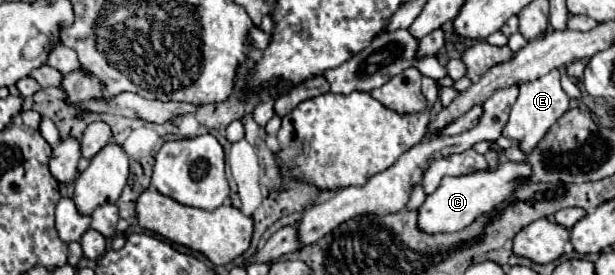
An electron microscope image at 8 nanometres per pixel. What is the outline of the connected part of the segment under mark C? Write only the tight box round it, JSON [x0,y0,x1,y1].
[419,161,533,233]

